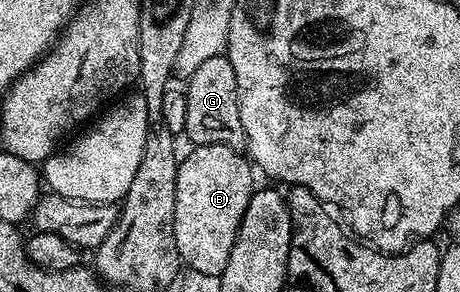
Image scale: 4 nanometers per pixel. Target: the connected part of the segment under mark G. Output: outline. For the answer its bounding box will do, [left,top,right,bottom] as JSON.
[184,54,245,151]

